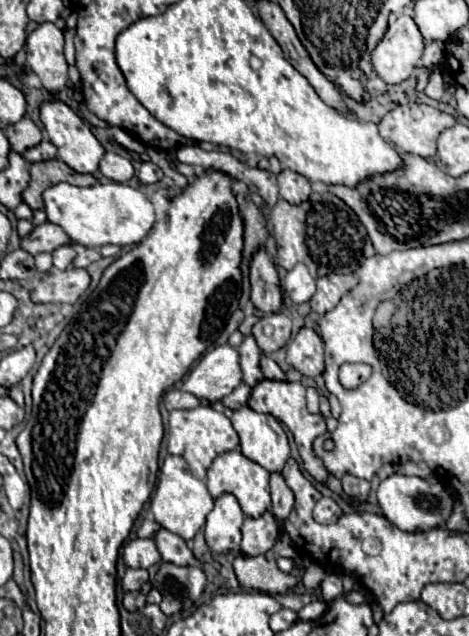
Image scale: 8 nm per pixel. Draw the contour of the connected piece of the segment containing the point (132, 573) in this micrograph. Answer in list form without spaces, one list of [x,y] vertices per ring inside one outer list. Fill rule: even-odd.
[[[128,568],[124,578],[122,578],[122,586],[124,586],[126,592],[140,590],[146,580],[148,580],[148,570],[144,570],[144,568]]]

